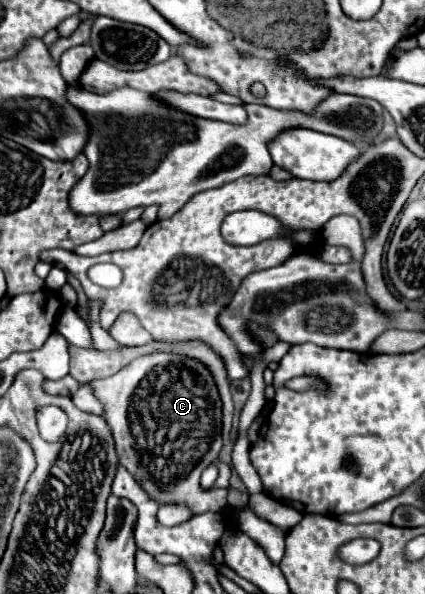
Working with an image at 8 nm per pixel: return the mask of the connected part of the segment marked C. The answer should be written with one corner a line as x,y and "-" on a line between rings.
154,353
138,357
116,375
108,379
94,379
88,385
92,387
96,399
104,407
104,419
112,429
120,463
142,485
148,497
152,497
160,505
170,505
170,503
186,505
194,515
206,511
220,511
224,505
228,505
226,503
228,489
204,491
200,487
200,473
218,459
218,453
222,449
222,437
220,437
222,403
210,371
202,363
180,355

